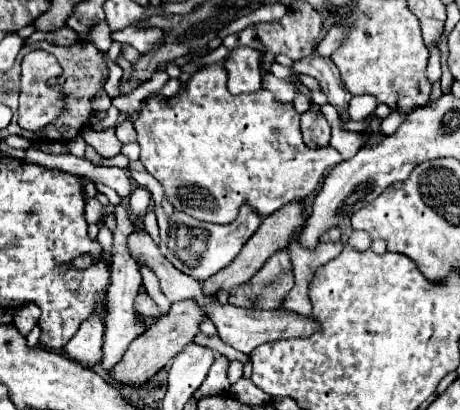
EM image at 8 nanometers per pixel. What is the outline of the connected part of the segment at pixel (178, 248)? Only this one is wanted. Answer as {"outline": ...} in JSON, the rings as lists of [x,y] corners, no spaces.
{"outline":[[[248,203],[240,207],[236,219],[228,225],[204,223],[186,213],[178,213],[178,211],[174,211],[172,215],[158,213],[160,251],[176,269],[192,275],[198,281],[204,281],[210,275],[224,269],[240,253],[242,245],[252,237],[252,233],[258,229],[260,223],[262,223],[262,217]]]}

